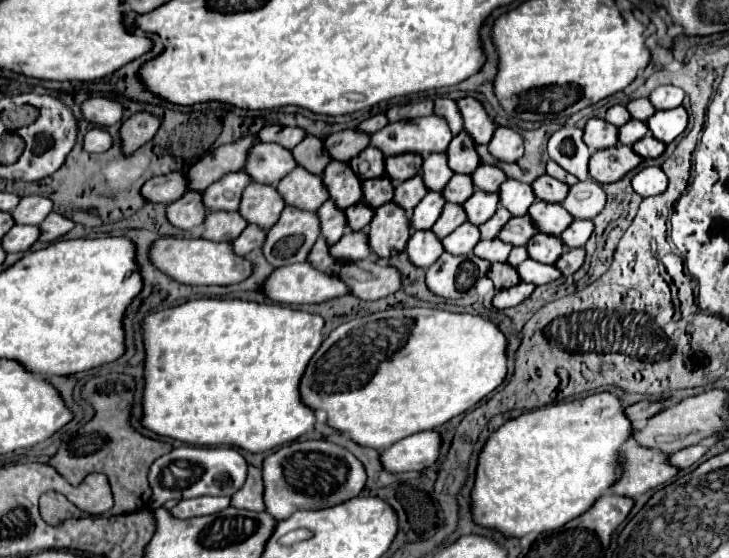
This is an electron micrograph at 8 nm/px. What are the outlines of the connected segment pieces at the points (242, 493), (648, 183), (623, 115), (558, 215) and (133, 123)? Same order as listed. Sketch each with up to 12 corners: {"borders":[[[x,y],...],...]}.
{"borders":[[[249,466],[247,482],[231,506],[265,510],[261,468]],[[659,166],[637,172],[631,184],[643,198],[663,194],[669,180]],[[623,104],[607,110],[605,120],[619,126],[631,120]],[[535,200],[539,232],[559,236],[575,220],[563,204]],[[151,112],[133,114],[121,126],[123,150],[133,154],[161,128]]]}

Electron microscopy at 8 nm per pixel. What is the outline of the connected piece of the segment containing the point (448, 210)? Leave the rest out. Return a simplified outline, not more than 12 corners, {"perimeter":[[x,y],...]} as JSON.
{"perimeter":[[445,204],[433,232],[439,238],[451,234],[467,212],[463,204]]}

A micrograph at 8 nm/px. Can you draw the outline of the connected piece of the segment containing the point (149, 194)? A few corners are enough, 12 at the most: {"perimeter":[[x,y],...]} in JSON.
{"perimeter":[[185,172],[147,180],[141,194],[149,202],[171,204],[189,190]]}

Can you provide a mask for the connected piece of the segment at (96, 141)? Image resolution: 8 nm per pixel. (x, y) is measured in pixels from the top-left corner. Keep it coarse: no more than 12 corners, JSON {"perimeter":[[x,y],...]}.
{"perimeter":[[97,126],[85,134],[87,152],[107,152],[113,138],[105,128]]}

